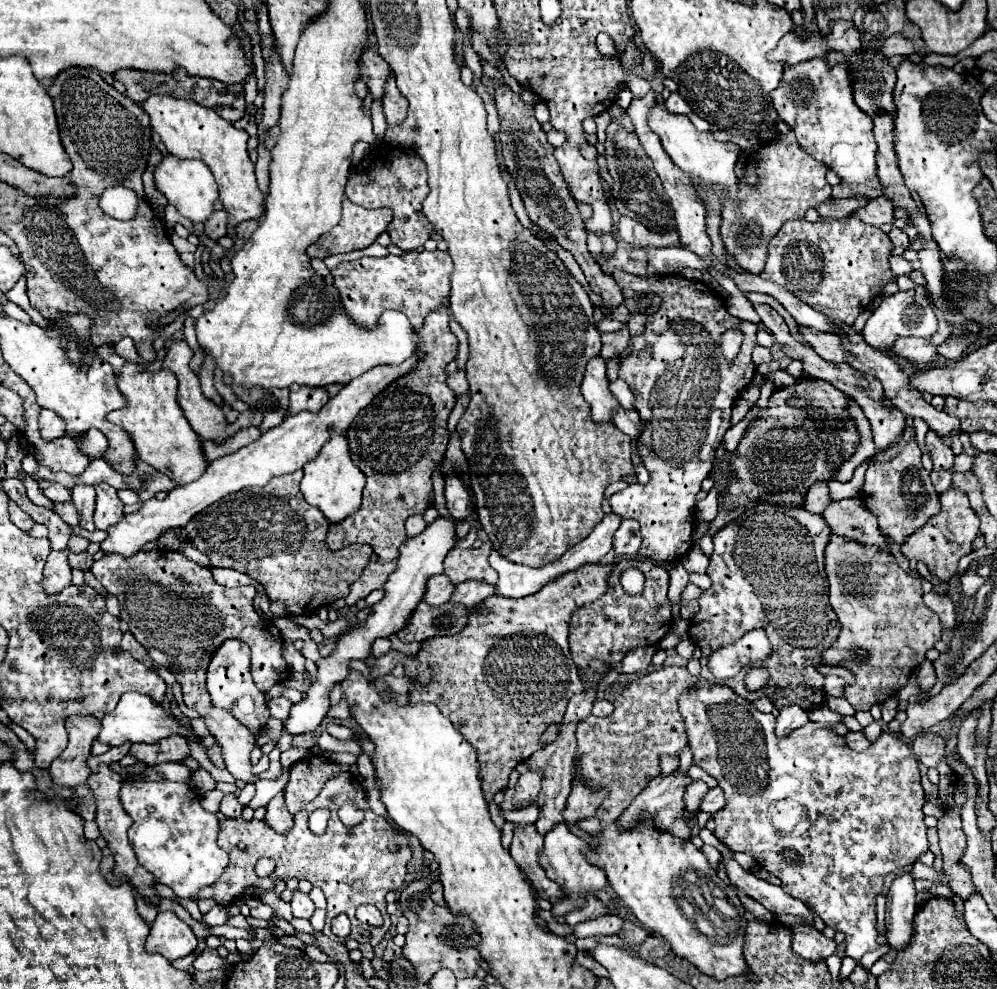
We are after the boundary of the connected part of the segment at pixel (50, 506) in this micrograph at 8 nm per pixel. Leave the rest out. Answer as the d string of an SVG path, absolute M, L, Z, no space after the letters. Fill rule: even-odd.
M22 473L24 475L24 487L26 487L26 493L30 497L30 501L38 507L44 507L48 511L54 511L54 503L44 495L44 491L38 487L38 483L34 483L34 479L30 479L28 473Z

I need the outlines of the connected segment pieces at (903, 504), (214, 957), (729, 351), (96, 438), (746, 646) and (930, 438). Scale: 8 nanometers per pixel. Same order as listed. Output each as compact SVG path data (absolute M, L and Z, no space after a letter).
M916 439L908 441L900 453L890 461L876 461L866 469L866 483L862 489L862 499L866 507L878 517L882 535L892 537L898 545L904 543L908 535L918 531L936 511L940 511L938 493L930 481L928 471L922 467L922 451Z
M202 951L198 957L196 957L196 961L194 961L194 967L196 969L204 969L204 971L208 971L208 969L216 969L216 967L224 967L226 965L226 961L218 955L218 951Z
M726 331L722 335L722 351L724 351L724 357L728 361L732 361L738 355L740 345L742 345L742 337L736 331Z
M94 429L94 431L86 433L86 439L82 439L82 443L78 443L78 449L84 455L88 455L90 459L94 459L94 457L100 457L100 453L106 451L106 445L108 445L106 437L100 431Z
M754 629L744 639L738 639L734 645L714 651L708 659L708 667L716 679L730 679L738 675L744 667L750 667L764 661L770 655L772 647L762 629Z
M932 429L926 433L926 449L928 449L928 455L932 459L935 471L952 469L952 465L954 465L952 449L948 445L944 445L942 439L938 437L938 433L934 433Z

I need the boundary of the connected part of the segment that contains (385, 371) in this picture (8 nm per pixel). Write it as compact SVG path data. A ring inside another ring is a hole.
M414 353L402 365L380 365L380 367L374 367L374 369L366 371L364 375L352 379L318 413L302 411L298 415L286 415L282 425L262 433L262 437L258 441L242 447L240 451L236 451L232 455L220 457L214 463L210 463L206 473L200 479L172 489L170 495L164 501L150 499L138 511L124 515L122 521L118 521L116 525L108 527L108 531L106 531L108 537L100 543L100 551L104 555L114 555L116 553L116 555L122 555L124 559L128 559L128 557L136 555L146 543L156 541L164 531L168 531L172 527L182 529L196 513L200 513L208 505L220 501L224 495L230 495L230 493L240 491L244 487L264 487L276 475L286 475L286 473L302 469L304 463L312 461L314 455L318 455L320 447L328 441L328 431L330 429L334 429L338 433L346 433L350 423L356 419L356 415L366 405L370 405L372 399L376 395L380 395L392 381L396 381L396 379L408 375L410 371L414 371L418 361L420 361L420 355Z

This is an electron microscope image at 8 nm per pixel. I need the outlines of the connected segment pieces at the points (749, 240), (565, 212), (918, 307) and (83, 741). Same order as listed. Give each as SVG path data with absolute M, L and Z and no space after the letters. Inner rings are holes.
M792 131L778 135L748 157L744 175L738 179L736 203L722 203L720 237L738 267L758 275L766 263L766 247L776 231L790 219L802 219L808 209L832 199L826 181L828 167L800 149Z
M496 87L494 89L498 119L500 119L500 143L502 143L502 157L506 163L508 173L512 175L520 197L526 205L528 217L540 225L544 231L548 231L566 251L570 251L576 259L576 263L582 267L586 281L590 287L602 295L606 305L620 305L624 301L620 287L616 281L602 273L598 263L590 257L586 249L586 229L578 211L576 201L572 199L570 191L566 189L564 177L560 173L560 165L554 157L554 147L546 141L546 133L542 131L542 125L534 117L534 107L526 105L518 93L514 93L508 87Z
M916 285L912 291L898 291L896 295L884 299L880 303L880 307L872 313L872 317L866 321L866 327L862 329L862 335L864 335L864 341L878 349L878 351L886 351L894 345L894 341L898 337L932 337L934 331L938 329L938 321L936 321L936 315L930 307L930 301L926 299L926 293L924 293L924 287L922 285Z
M88 715L72 717L66 723L68 727L68 747L58 755L52 763L50 777L52 783L64 785L64 787L76 787L86 783L86 779L92 775L90 767L86 765L86 759L90 757L90 745L100 733L100 721Z

